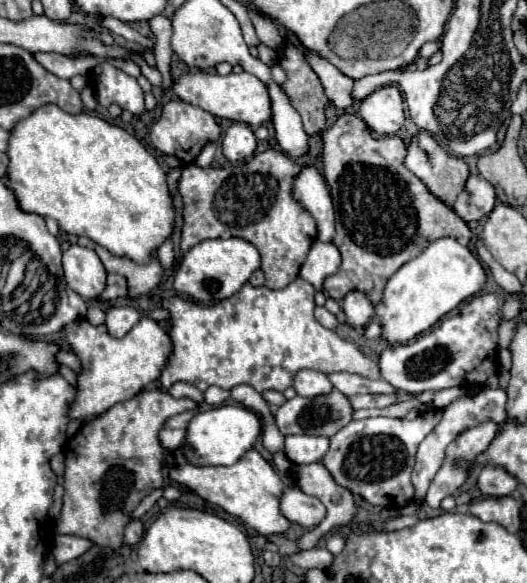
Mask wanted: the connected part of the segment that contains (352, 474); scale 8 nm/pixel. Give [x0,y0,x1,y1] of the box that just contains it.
[321,410,441,508]

